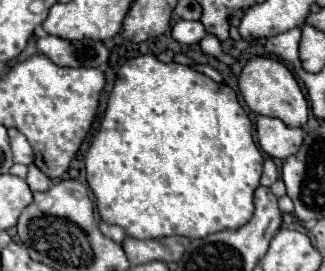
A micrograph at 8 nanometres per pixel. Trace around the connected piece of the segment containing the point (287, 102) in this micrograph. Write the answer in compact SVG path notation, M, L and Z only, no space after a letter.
M257 56L249 60L239 76L239 90L243 94L245 104L251 112L279 118L283 124L291 128L299 128L307 122L307 100L293 78L293 74L287 70L287 66L275 58L269 56Z

